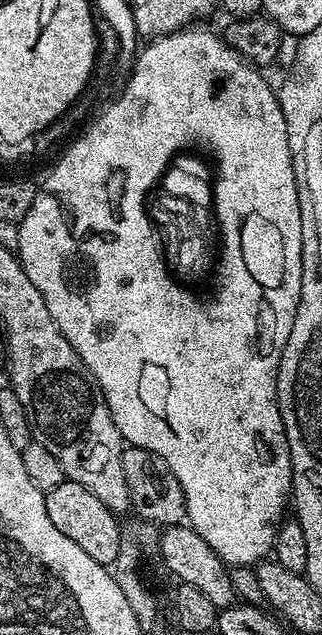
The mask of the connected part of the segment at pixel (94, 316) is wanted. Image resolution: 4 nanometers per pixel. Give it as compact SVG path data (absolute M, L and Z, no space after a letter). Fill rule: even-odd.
M199 28L175 30L172 34L162 35L148 41L147 47L143 46L138 51L134 65L129 70L131 79L128 80L127 87L120 92L119 99L59 154L57 161L51 166L56 165L52 168L51 175L44 180L43 186L41 182L36 189L33 208L29 208L26 216L17 223L17 255L26 276L29 276L37 291L41 292L41 297L45 300L45 306L57 328L76 350L77 356L100 386L124 443L145 448L161 456L161 460L169 464L185 496L186 521L191 529L199 533L201 540L205 540L205 544L209 544L209 548L217 552L223 563L234 568L244 564L258 564L272 553L276 533L285 518L283 509L286 506L288 509L291 497L291 453L285 436L285 424L281 420L277 404L277 372L283 349L289 340L289 332L293 328L301 296L301 208L299 185L295 179L293 156L289 148L289 132L276 91L273 86L271 90L270 84L259 75L262 73L247 59L242 58L228 42L224 42L216 31L214 34L211 30L195 29ZM184 144L202 144L204 148L211 149L215 166L219 170L218 180L214 182L211 178L194 178L190 182L188 178L181 176L181 172L173 172L168 176L167 183L161 187L165 201L149 204L143 199L146 190L156 188L155 181L163 162L167 162L171 150L176 150ZM191 190L196 190L199 195L194 198ZM215 214L219 217L219 234L223 237L223 255L219 258L219 291L215 294L215 302L202 302L191 290L206 288L207 270L214 268L215 258L211 255L210 248L203 246L203 238L199 233L210 228ZM166 234L179 234L175 238L175 255L170 254L171 246L163 239ZM175 278L191 278L187 282L191 290L178 286Z

